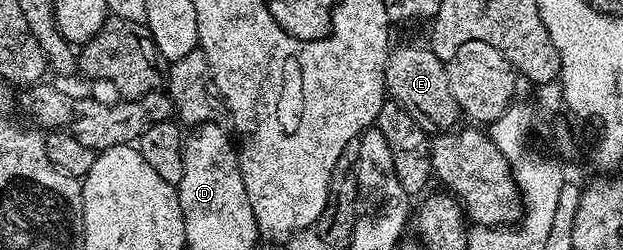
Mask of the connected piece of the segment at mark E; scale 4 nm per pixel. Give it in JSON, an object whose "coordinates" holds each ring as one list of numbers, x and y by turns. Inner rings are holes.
{"coordinates":[[410,45,393,48,384,68,384,86,389,98,399,102,425,133,435,135,451,132,459,124,458,119,460,120,462,114,449,89,447,66,434,55,431,48]]}

